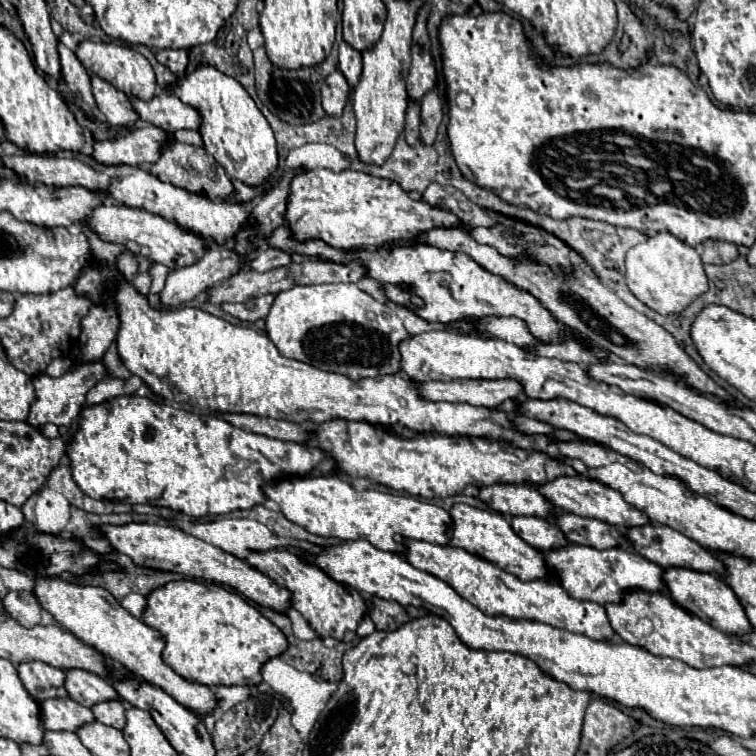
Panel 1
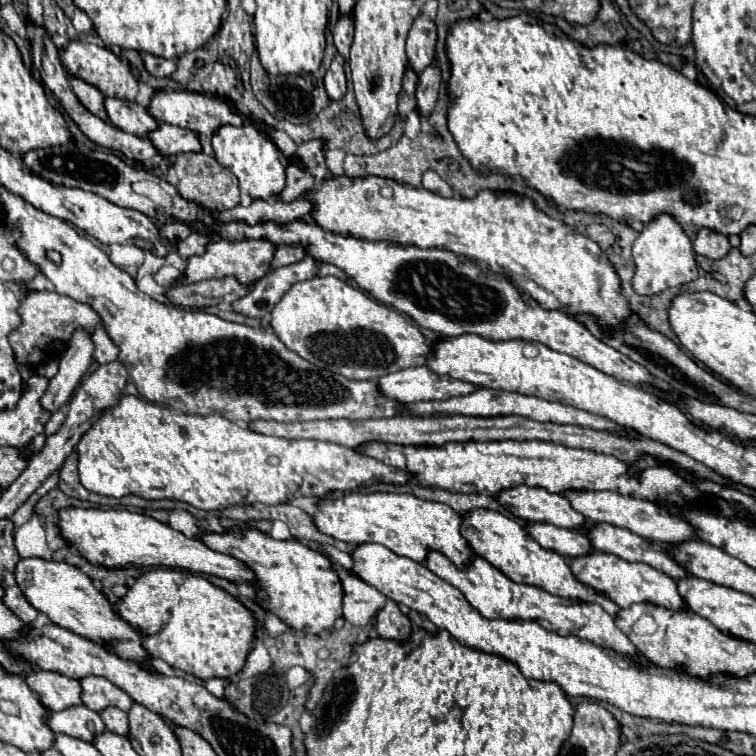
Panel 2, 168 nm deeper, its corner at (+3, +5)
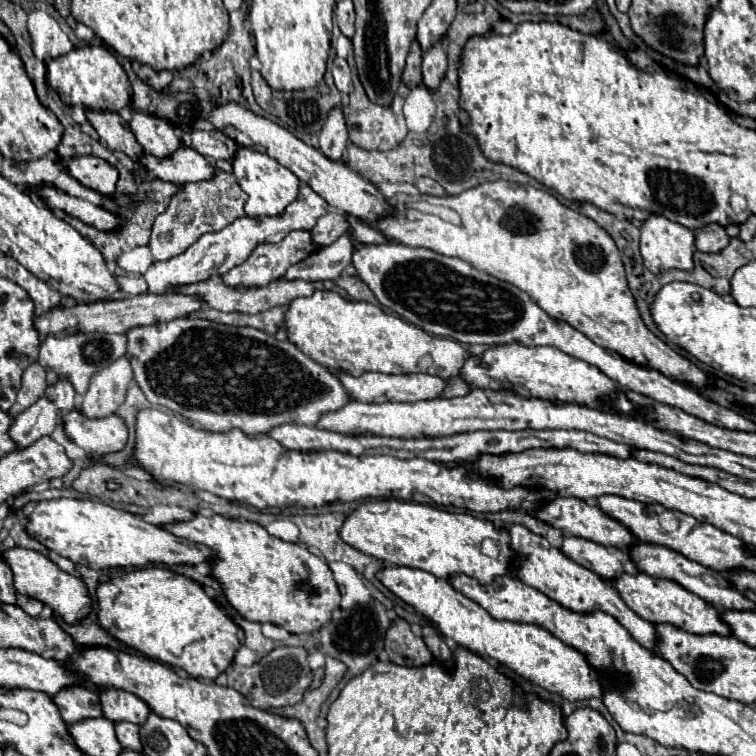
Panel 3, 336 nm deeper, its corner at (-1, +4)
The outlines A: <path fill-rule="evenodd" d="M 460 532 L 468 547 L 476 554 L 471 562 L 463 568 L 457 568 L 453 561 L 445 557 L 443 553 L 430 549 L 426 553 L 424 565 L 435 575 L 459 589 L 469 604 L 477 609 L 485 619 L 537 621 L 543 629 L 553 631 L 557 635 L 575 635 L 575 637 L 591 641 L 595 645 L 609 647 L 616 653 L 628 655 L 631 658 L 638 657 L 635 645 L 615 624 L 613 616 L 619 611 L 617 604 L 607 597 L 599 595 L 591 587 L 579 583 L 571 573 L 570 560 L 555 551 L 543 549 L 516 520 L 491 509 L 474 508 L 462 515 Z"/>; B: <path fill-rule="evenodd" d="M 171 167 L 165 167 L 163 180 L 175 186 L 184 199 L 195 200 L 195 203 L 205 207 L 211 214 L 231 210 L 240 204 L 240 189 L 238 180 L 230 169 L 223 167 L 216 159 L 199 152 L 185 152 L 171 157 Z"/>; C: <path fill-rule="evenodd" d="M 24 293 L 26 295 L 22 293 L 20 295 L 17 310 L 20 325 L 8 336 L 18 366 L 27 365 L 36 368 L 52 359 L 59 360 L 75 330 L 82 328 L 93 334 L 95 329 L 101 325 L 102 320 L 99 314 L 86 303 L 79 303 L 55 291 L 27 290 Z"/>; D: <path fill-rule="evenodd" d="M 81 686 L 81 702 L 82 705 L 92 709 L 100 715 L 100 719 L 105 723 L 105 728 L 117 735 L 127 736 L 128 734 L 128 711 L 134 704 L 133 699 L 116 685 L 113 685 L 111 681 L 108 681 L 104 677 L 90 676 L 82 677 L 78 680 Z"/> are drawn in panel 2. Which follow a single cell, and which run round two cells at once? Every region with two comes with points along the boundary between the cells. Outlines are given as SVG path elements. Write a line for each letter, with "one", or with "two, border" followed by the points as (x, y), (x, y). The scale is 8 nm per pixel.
A: two, border (476, 555), (488, 560), (516, 582), (540, 586), (564, 598), (596, 601), (612, 616)
B: one
C: one
D: two, border (127, 712), (117, 706), (110, 705), (104, 707), (99, 713)

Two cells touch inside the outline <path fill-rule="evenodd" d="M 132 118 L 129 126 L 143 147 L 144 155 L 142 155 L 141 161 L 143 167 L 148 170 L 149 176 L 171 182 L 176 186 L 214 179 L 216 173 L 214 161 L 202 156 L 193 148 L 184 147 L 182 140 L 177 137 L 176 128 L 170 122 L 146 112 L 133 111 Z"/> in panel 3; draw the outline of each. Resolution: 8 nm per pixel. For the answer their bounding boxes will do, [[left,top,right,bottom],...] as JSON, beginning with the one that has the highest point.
[[129,111,182,159],[141,146,216,186]]

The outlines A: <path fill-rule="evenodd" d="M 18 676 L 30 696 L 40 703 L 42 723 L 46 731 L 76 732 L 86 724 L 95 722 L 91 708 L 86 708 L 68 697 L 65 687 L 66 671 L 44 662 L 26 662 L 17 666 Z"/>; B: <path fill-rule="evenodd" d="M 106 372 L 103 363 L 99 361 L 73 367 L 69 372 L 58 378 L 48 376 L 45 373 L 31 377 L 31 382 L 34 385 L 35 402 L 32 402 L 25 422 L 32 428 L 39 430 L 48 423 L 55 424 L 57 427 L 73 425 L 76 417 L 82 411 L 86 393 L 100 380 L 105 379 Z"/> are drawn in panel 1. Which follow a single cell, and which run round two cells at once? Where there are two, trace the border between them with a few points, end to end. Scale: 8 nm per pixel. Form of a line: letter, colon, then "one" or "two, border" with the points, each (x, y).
A: two, border (67, 697), (48, 698), (40, 703)
B: one

